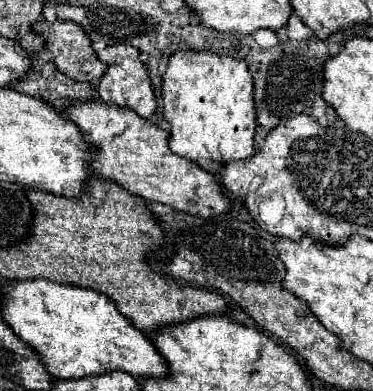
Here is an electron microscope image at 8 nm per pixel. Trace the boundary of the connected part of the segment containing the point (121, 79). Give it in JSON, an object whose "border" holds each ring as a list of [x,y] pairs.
{"border":[[[121,42],[121,44],[111,44],[103,50],[99,50],[97,58],[103,64],[107,64],[107,70],[105,70],[105,74],[103,74],[103,78],[99,80],[99,86],[97,86],[99,98],[105,100],[105,102],[113,102],[121,108],[129,108],[141,118],[149,118],[155,112],[157,102],[155,102],[155,94],[153,94],[153,88],[151,88],[147,68],[139,60],[139,50],[135,50],[131,44]]]}

